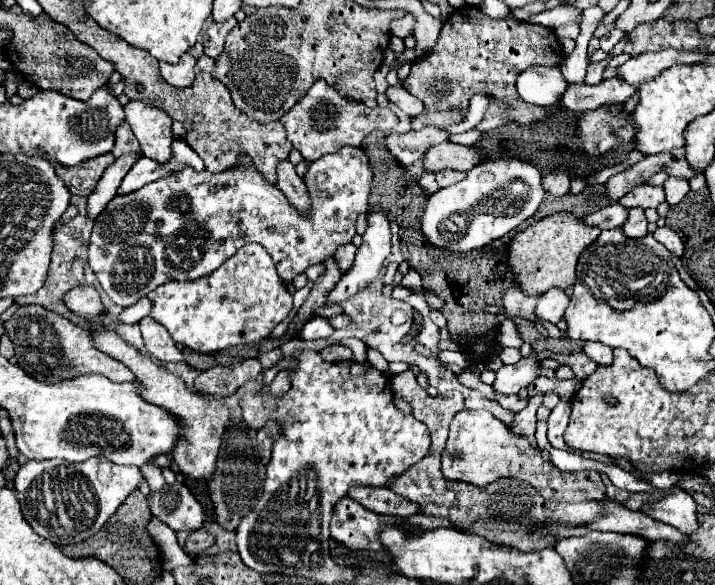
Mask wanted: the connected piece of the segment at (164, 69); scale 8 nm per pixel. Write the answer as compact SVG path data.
M189 52L185 56L181 56L181 60L177 64L165 64L161 62L161 76L171 84L171 86L189 86L195 80L195 62L197 58L193 58Z

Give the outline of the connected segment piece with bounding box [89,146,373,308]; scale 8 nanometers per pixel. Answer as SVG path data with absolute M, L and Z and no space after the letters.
M345 146L339 152L325 154L321 156L321 160L311 162L307 166L303 182L311 198L311 208L305 214L297 212L297 208L289 204L287 196L277 188L277 184L261 178L261 174L253 168L253 160L249 160L245 154L239 156L239 164L219 174L183 168L173 176L159 178L139 188L137 192L115 196L109 202L109 206L105 208L105 212L101 212L101 216L97 216L93 226L89 242L89 266L93 268L109 298L117 306L127 308L149 290L161 286L165 280L197 280L201 276L207 276L247 242L259 242L267 248L283 284L287 284L309 266L329 258L341 244L351 242L351 238L355 236L357 216L369 210L367 198L371 192L373 170L369 166L369 158L361 148Z

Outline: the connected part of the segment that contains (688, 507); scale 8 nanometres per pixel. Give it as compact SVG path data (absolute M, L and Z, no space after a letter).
M675 488L667 498L657 502L647 502L641 506L645 514L649 514L655 520L661 520L665 524L675 526L683 534L691 534L699 528L697 524L697 502L691 494L685 490Z

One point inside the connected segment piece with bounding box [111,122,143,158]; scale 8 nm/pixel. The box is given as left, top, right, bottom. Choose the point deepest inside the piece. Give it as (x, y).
(124, 142)

